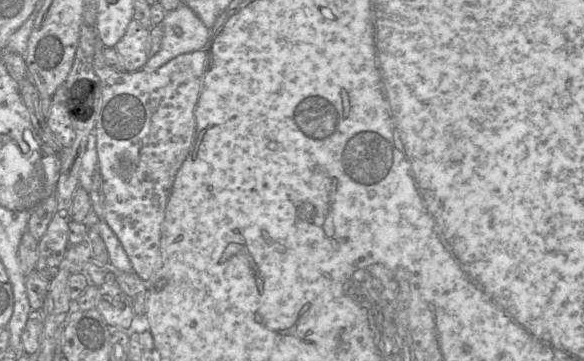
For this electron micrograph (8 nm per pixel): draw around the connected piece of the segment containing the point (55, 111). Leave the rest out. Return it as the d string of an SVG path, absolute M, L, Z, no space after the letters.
M64 85L60 86L52 96L52 107L47 124L61 148L73 145L76 134L70 116L67 90Z

